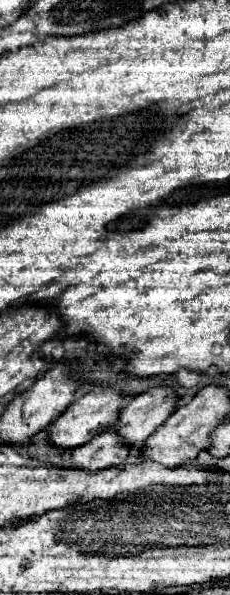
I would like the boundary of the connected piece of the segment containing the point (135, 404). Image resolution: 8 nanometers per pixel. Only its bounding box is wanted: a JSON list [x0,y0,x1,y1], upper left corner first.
[117,385,181,447]

